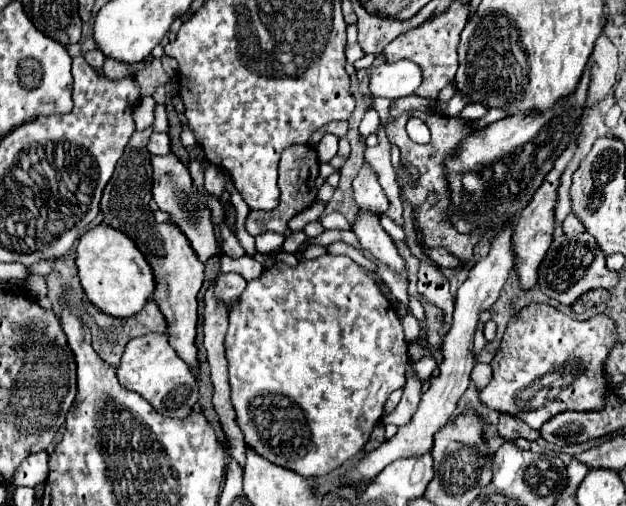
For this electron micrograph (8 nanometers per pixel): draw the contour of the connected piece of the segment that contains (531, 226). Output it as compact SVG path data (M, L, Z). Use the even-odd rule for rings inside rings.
M576 142L568 144L568 148L564 150L564 154L556 160L554 168L548 172L548 176L544 178L542 186L536 190L532 202L522 210L516 226L514 226L514 256L516 256L516 272L518 272L518 280L520 280L520 288L522 290L530 290L536 286L536 272L538 266L542 262L542 258L546 256L550 244L552 244L552 230L554 230L554 204L556 204L556 188L560 182L560 174L564 172L566 164L570 162L572 154L576 150Z

